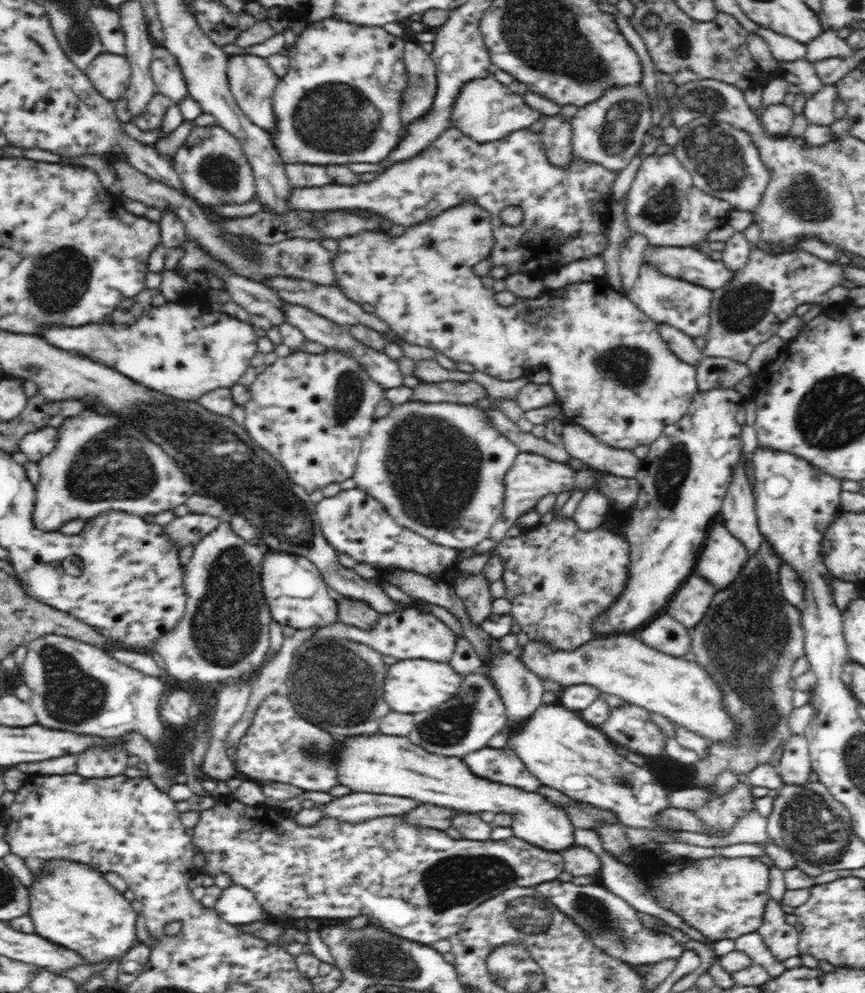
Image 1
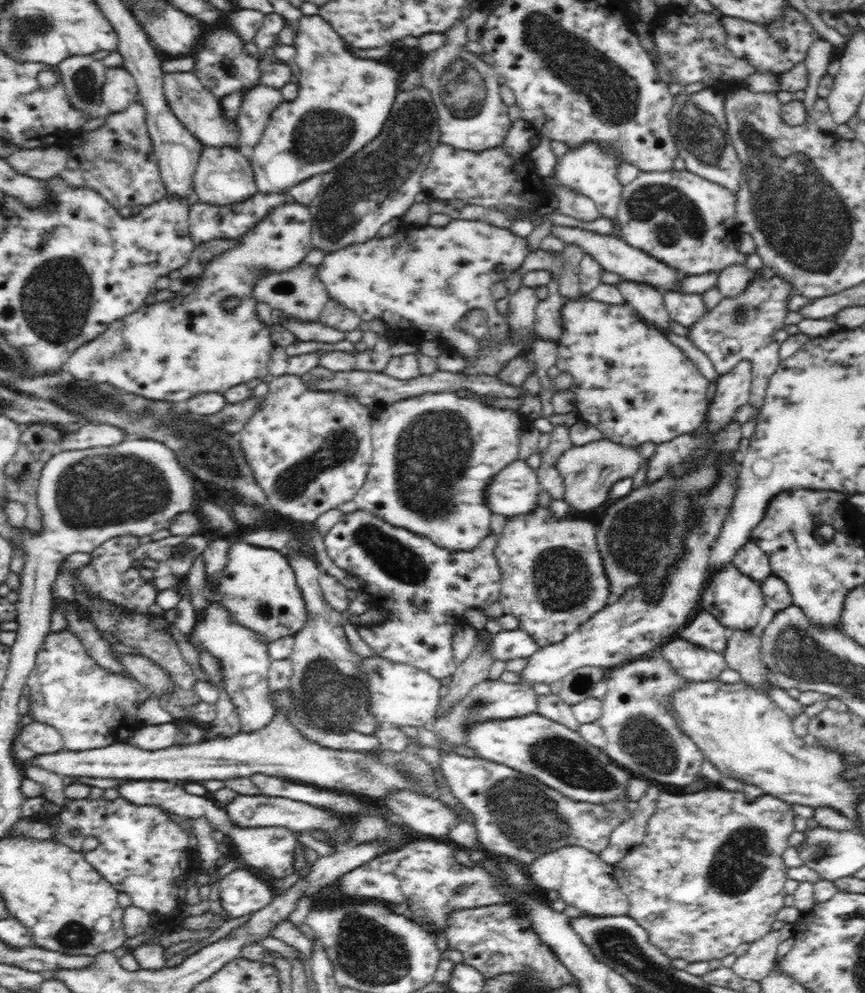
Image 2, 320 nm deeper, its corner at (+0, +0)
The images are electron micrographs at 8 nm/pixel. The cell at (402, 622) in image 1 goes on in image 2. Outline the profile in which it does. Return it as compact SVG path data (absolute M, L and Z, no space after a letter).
M358 510L343 514L342 518L324 536L326 554L341 572L354 575L364 581L364 592L372 605L385 608L385 615L378 624L366 627L355 625L360 638L376 652L393 663L408 664L431 674L438 680L456 672L457 663L453 658L452 636L458 626L467 624L464 612L468 608L486 610L490 604L500 600L501 573L493 550L497 535L490 532L478 546L468 550L452 550L436 546L430 538L412 534L410 530L390 526L374 514Z

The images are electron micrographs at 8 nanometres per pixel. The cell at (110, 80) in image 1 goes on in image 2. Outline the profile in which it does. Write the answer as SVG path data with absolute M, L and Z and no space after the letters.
M108 68L101 93L104 110L116 113L137 103L135 78L124 68Z

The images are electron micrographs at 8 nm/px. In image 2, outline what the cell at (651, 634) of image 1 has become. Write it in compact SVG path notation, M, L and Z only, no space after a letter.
M678 636L668 640L657 652L689 681L718 680L722 670L727 668L723 653L696 646Z

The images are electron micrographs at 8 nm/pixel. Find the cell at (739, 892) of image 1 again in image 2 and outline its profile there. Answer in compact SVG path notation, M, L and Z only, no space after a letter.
M722 787L714 790L697 791L695 793L684 793L682 796L674 794L660 794L656 799L655 813L648 819L644 840L636 847L631 848L628 854L617 862L614 867L613 877L618 881L620 890L630 901L628 917L632 918L638 925L647 930L650 943L655 945L664 955L672 959L686 960L692 962L710 962L714 959L723 959L740 950L740 946L748 946L763 938L772 931L772 924L777 921L778 910L781 910L786 898L784 884L788 880L786 875L786 863L782 859L782 852L788 848L788 838L796 831L794 818L796 813L791 805L772 795L762 795L758 798L749 798L743 791L728 791Z

